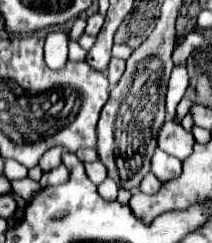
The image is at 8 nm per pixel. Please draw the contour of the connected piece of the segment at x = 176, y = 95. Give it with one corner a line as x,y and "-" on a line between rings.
176,66
172,70
172,76
168,80
168,92
166,92
166,112
170,118
176,116
176,106
182,100
186,86
189,86
189,76
186,74
186,66

